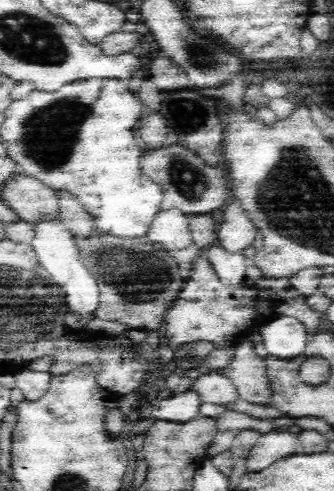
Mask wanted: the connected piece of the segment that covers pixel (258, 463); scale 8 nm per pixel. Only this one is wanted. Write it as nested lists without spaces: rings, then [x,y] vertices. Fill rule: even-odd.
[[[274,430],[270,434],[264,434],[258,440],[258,444],[254,444],[250,448],[248,474],[260,472],[260,470],[272,466],[274,462],[280,462],[280,460],[292,456],[296,452],[296,448],[300,448],[300,440],[294,434],[296,434],[296,430],[294,432]]]

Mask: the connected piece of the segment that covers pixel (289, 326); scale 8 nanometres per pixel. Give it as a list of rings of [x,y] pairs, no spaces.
[[[274,316],[266,324],[258,324],[258,332],[268,356],[290,360],[306,348],[306,328],[292,316]]]

